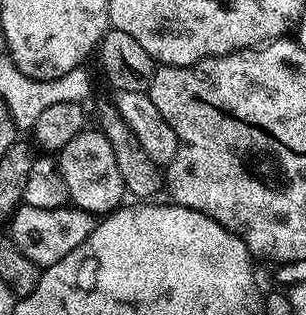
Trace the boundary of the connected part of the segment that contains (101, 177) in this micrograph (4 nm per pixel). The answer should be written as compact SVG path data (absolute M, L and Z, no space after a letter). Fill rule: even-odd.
M98 128L83 129L80 135L76 135L76 139L72 139L63 149L58 150L56 160L60 175L64 175L64 184L68 186L73 208L83 209L95 215L105 215L113 213L127 200L124 178L120 176L112 146Z

